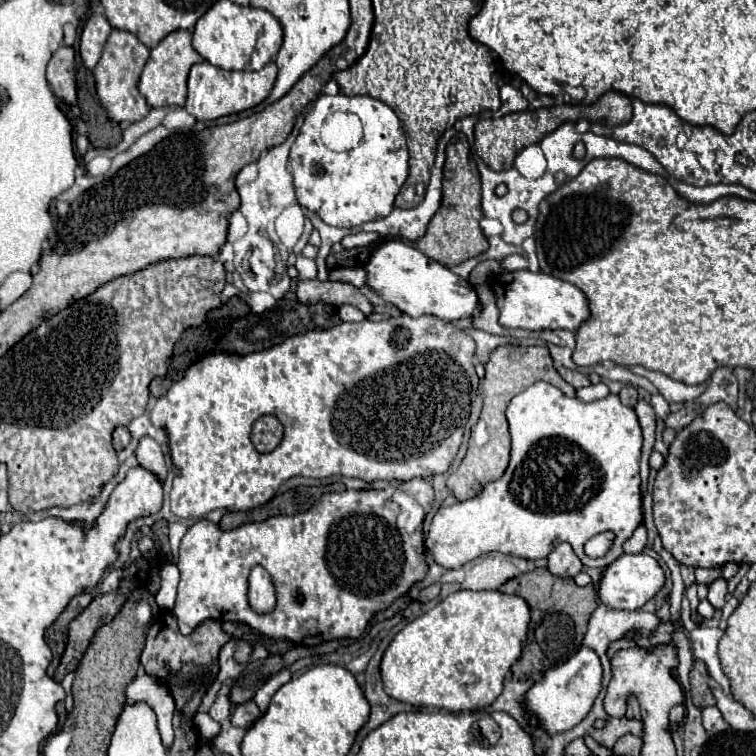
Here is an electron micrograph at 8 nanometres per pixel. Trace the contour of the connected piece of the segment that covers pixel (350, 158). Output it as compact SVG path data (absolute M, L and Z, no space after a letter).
M321 94L291 146L289 166L301 206L319 214L329 226L353 228L369 220L385 218L393 210L395 196L407 178L407 138L397 114L381 100L371 96Z

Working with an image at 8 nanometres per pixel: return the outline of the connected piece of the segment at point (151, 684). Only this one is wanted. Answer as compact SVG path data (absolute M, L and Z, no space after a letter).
M143 674L137 676L129 686L127 686L127 702L137 704L145 702L153 708L157 716L157 728L163 740L163 746L169 748L173 742L173 726L171 726L171 716L175 710L175 702L169 694L169 690L153 676Z

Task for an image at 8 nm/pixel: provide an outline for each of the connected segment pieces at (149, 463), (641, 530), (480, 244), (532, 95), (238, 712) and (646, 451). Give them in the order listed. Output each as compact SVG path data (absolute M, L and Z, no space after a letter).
M143 436L139 440L139 446L135 450L137 454L137 460L143 468L151 470L153 474L157 474L161 480L165 480L165 474L167 474L167 468L165 468L165 460L163 460L163 452L161 452L161 446L149 438L149 436Z
M641 524L641 526L635 530L635 534L623 544L623 550L625 550L627 554L639 554L639 552L643 552L645 544L647 544L647 528Z
M455 134L447 144L447 160L443 168L443 200L439 212L429 222L427 234L415 244L431 260L441 262L443 266L457 266L473 256L479 256L489 248L489 242L479 226L483 218L481 212L481 178L477 164L471 156L469 142L465 134Z
M523 84L523 86L521 86L521 92L523 92L523 96L527 98L527 102L529 102L529 108L531 108L531 110L545 108L545 106L553 106L553 104L555 104L553 96L539 94L539 92L535 92L529 84Z
M249 700L247 704L239 704L233 712L233 718L243 720L243 728L249 728L259 716L261 716L261 710L257 708L257 704L253 700Z
M639 400L635 404L635 412L639 416L639 422L641 422L641 428L643 428L643 450L641 450L641 480L643 480L643 486L641 490L645 492L645 486L647 486L647 476L649 476L649 456L653 452L653 444L655 444L655 410L653 406L647 402L647 400Z

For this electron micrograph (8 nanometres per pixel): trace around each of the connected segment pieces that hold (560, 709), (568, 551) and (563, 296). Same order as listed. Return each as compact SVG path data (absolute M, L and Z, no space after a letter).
M581 646L581 650L569 658L567 662L551 668L545 672L543 680L537 682L525 696L525 708L531 724L541 724L545 732L549 734L559 734L565 730L571 730L577 726L587 712L593 706L593 700L597 698L601 690L601 678L603 678L603 668L601 660L595 650Z
M561 542L555 546L555 550L547 556L549 564L549 572L555 576L563 576L563 578L573 578L581 572L583 564L579 560L579 556L575 556L573 548L567 542Z
M505 272L501 278L491 282L491 288L499 306L499 324L505 328L525 328L525 330L579 330L583 322L591 318L589 300L585 292L577 286L553 278L543 272Z

